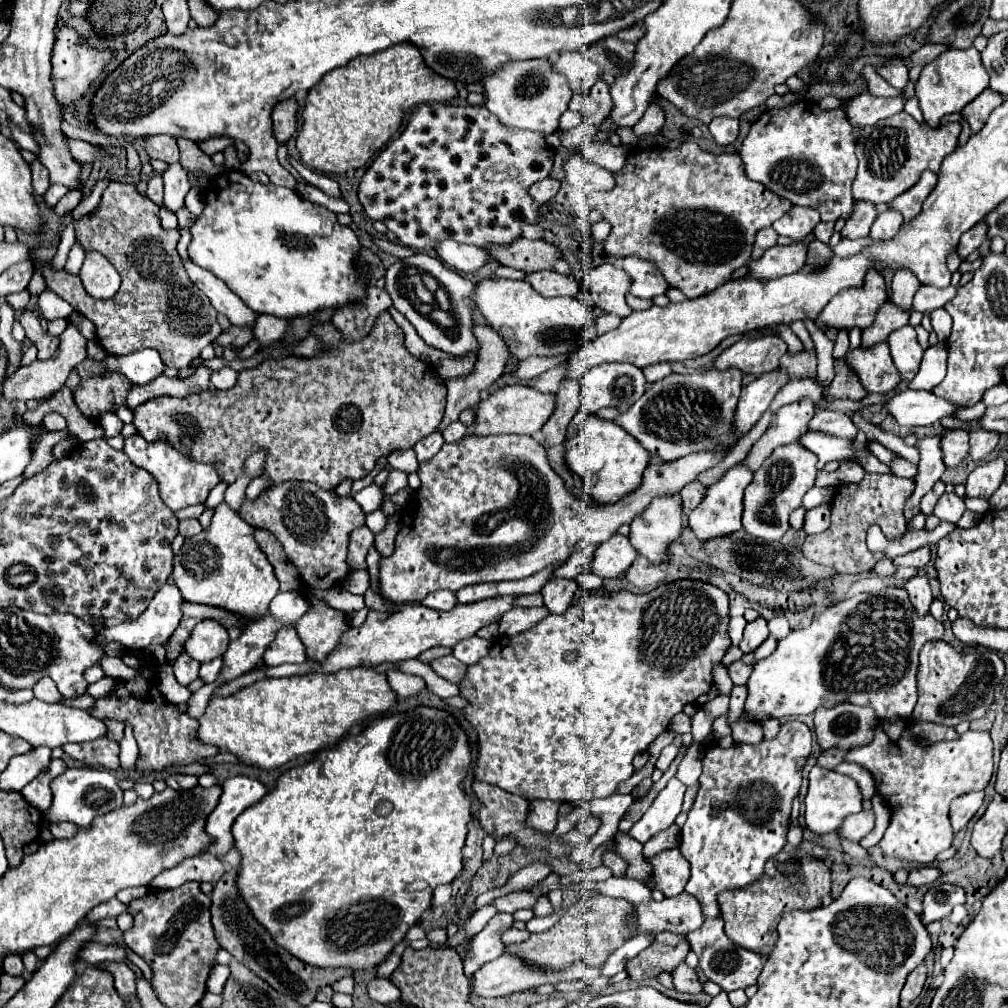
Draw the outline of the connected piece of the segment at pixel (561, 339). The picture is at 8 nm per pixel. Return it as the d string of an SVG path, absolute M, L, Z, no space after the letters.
M482 279L472 299L488 325L506 341L510 353L524 361L532 355L536 357L552 357L562 353L574 353L584 343L596 337L596 329L592 325L590 313L586 307L572 297L556 297L544 299L538 295L528 281L512 281L512 279Z

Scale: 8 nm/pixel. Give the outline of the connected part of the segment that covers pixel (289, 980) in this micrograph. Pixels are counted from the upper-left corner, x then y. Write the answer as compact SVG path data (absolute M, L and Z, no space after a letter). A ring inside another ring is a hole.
M230 869L220 877L220 881L214 883L212 907L210 907L212 927L216 929L214 931L216 939L228 953L232 953L234 959L238 959L242 965L252 969L266 983L276 987L276 991L296 997L296 1001L300 1001L302 1005L310 1005L314 1001L320 985L332 985L334 981L352 975L352 969L346 969L346 967L336 967L336 969L312 967L312 965L296 959L294 955L290 955L284 947L278 947L272 941L272 935L266 931L266 927L260 925L254 919L254 915L250 913L246 901L242 899L242 895L238 891L236 879L238 879L238 869Z

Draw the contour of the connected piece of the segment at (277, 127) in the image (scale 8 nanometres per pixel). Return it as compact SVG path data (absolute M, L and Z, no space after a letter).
M294 97L280 101L276 109L272 111L272 123L274 123L274 137L278 143L286 143L294 131L296 131L296 113L298 113L298 103Z

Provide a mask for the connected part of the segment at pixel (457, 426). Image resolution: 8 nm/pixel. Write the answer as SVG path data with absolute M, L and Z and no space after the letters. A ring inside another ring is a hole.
M454 421L454 423L450 423L450 425L442 431L442 435L444 435L444 439L446 439L448 443L452 443L452 441L462 439L462 437L466 435L466 431L468 431L468 427L466 427L462 421Z

